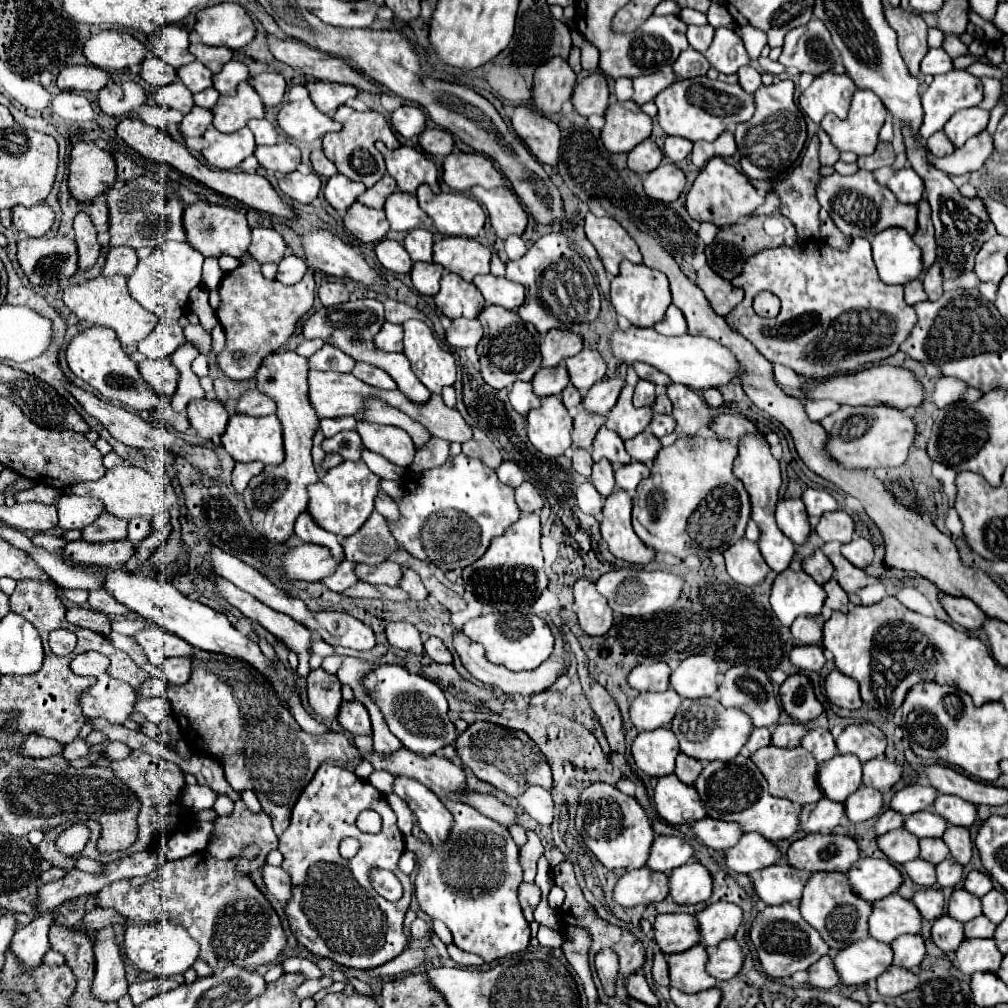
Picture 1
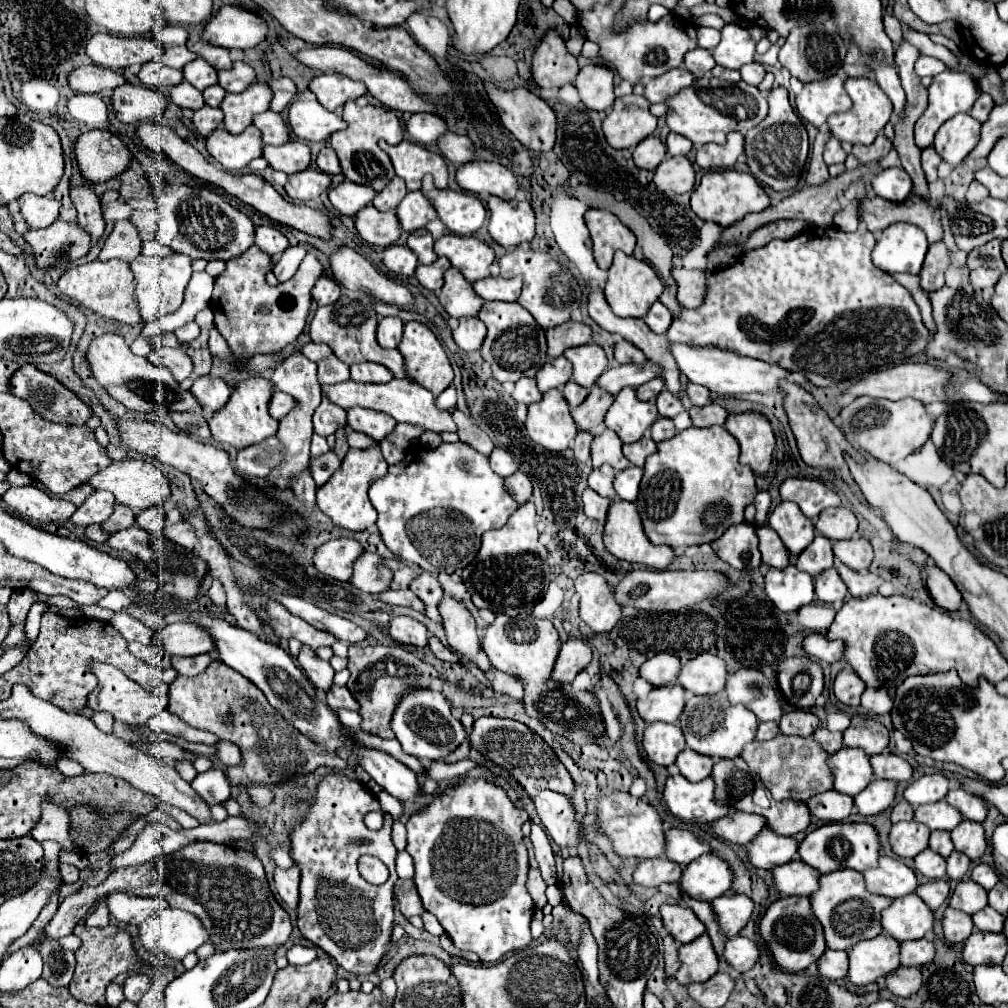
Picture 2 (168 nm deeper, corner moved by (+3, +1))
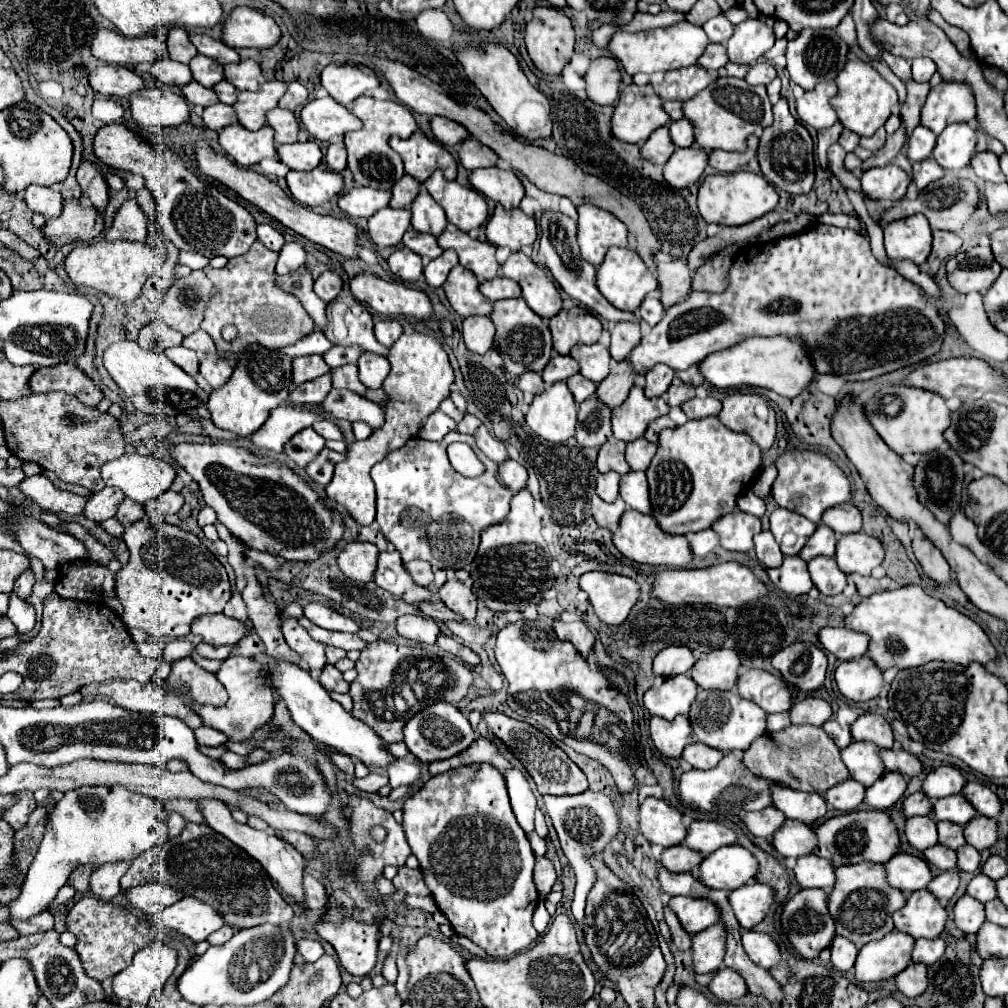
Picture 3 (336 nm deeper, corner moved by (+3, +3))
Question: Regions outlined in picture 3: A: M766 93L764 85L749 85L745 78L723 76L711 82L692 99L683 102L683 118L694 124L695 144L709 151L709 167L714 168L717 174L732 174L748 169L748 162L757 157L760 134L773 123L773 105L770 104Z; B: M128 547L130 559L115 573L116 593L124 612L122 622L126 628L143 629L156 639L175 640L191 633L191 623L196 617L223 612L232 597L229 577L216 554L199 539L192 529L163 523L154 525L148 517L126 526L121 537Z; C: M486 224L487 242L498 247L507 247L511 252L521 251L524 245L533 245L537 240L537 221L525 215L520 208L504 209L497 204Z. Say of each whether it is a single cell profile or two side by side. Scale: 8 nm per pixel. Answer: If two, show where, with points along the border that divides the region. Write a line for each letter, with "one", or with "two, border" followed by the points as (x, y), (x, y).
A: two, border (759, 135), (754, 133), (747, 139), (747, 148), (744, 151), (719, 148), (709, 151)
B: one
C: one

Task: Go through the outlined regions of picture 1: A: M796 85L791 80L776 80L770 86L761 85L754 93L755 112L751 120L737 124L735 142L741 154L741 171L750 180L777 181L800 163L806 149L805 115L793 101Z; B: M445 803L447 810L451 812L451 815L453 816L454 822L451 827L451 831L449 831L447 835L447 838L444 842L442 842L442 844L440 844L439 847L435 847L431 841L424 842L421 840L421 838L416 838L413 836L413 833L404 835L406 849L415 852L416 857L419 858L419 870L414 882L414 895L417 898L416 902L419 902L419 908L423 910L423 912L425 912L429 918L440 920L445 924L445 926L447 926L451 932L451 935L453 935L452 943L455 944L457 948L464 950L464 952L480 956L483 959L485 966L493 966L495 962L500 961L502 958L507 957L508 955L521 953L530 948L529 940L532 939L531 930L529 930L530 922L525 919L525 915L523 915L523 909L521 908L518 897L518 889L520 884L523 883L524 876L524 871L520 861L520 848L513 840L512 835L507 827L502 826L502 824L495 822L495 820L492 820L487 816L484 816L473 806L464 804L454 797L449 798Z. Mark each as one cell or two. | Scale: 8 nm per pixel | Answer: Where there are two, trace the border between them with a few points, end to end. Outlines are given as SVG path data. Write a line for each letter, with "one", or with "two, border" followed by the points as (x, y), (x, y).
A: one
B: one

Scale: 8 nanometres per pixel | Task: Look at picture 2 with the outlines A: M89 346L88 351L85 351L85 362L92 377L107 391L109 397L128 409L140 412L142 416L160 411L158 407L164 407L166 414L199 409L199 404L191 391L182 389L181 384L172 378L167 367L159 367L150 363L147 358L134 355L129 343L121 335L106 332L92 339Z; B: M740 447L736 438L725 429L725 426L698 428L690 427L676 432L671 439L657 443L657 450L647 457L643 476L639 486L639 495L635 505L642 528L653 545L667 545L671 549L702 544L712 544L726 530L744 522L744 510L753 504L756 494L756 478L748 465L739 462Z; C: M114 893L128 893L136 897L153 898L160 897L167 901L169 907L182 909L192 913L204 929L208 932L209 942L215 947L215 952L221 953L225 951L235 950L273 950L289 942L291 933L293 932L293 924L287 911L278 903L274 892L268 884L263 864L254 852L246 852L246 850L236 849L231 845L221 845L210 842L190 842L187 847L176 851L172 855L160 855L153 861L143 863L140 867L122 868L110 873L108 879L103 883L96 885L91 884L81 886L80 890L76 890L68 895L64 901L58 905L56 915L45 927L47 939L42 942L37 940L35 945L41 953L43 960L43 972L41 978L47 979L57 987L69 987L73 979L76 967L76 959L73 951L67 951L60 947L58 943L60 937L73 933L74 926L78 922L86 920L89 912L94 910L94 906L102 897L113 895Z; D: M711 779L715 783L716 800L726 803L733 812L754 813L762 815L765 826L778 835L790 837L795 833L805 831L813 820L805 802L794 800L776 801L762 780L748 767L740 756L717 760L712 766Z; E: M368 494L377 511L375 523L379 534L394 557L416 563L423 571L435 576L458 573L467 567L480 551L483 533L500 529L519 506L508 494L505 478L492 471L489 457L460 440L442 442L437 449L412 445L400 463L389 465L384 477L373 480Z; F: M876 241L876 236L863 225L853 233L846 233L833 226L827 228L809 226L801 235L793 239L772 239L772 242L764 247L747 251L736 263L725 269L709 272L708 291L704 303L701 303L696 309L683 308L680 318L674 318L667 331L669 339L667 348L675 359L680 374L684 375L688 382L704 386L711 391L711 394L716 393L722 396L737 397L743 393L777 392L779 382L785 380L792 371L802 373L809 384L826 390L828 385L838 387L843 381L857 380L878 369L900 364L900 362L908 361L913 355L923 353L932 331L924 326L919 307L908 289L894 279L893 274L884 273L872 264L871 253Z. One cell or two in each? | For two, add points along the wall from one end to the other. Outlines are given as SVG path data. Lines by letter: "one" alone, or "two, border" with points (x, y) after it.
A: one
B: one
C: one
D: one
E: one
F: two, border (669, 342), (681, 341), (728, 348), (745, 356), (777, 363), (789, 372)

